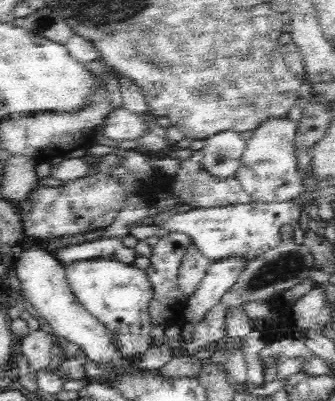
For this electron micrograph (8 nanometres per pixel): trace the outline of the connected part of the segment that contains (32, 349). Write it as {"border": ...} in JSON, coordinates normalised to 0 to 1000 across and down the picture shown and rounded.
{"border":[[[125,823],[93,825],[84,838],[51,848],[51,875],[63,880],[107,923],[134,920],[155,888],[155,843]]]}

